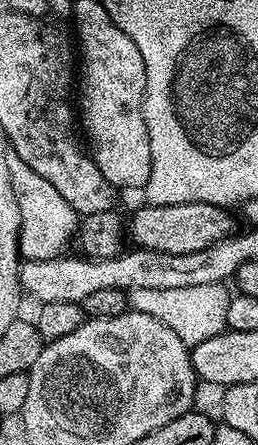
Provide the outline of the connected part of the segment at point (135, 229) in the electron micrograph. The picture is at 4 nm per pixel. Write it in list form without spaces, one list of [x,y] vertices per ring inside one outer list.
[[[217,203],[142,205],[128,219],[128,235],[134,247],[156,249],[160,253],[196,253],[196,249],[208,249],[208,245],[235,234],[234,219],[226,211],[229,210]]]

